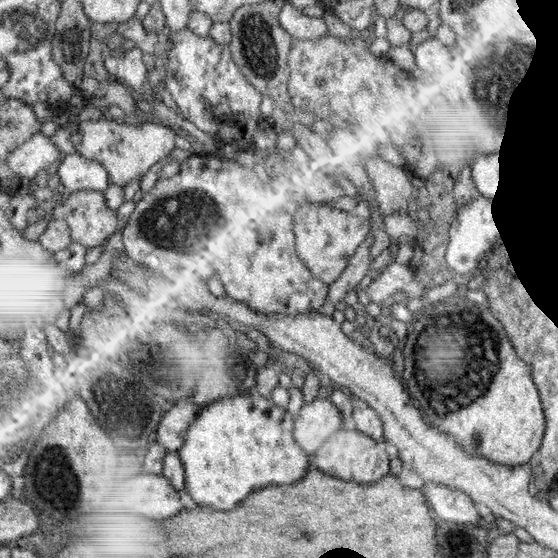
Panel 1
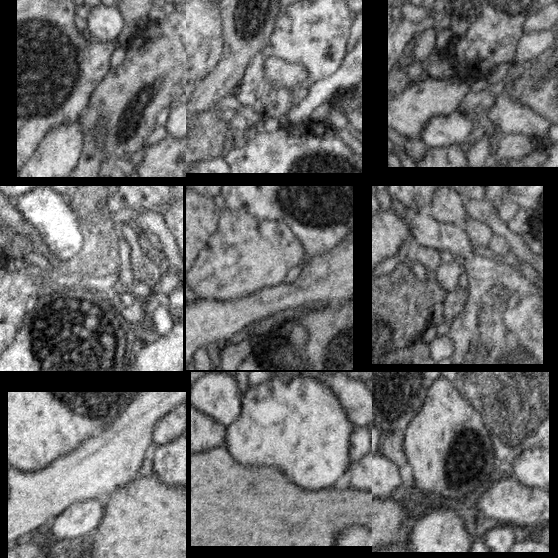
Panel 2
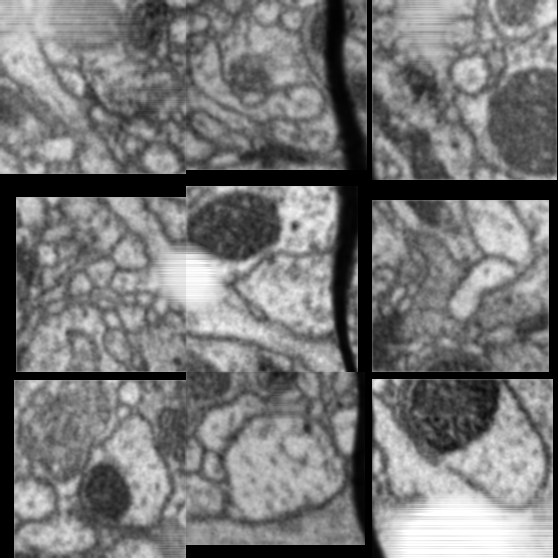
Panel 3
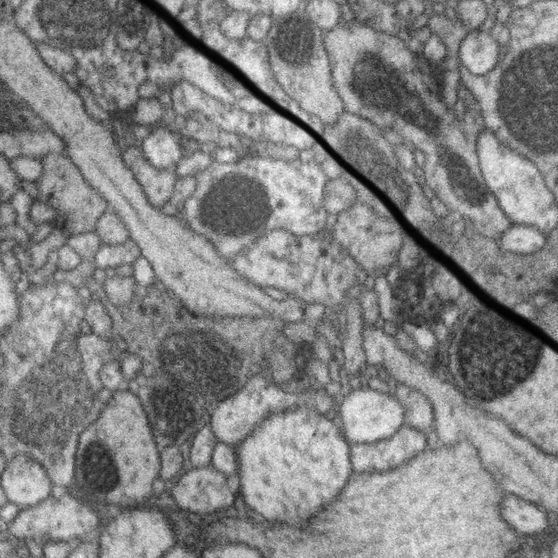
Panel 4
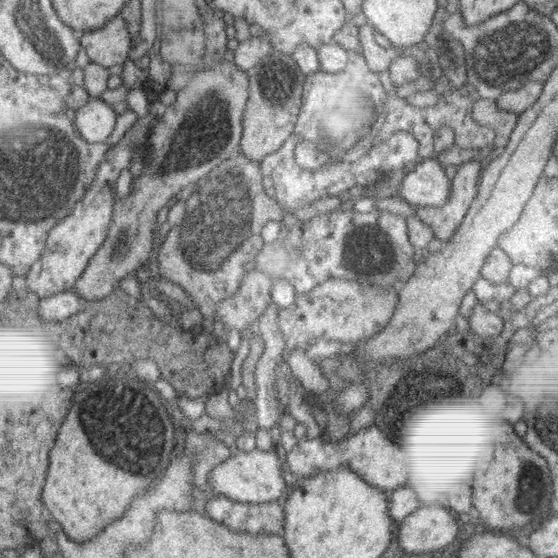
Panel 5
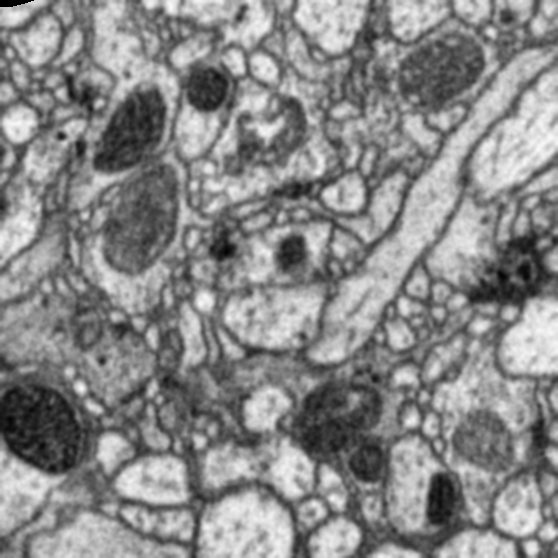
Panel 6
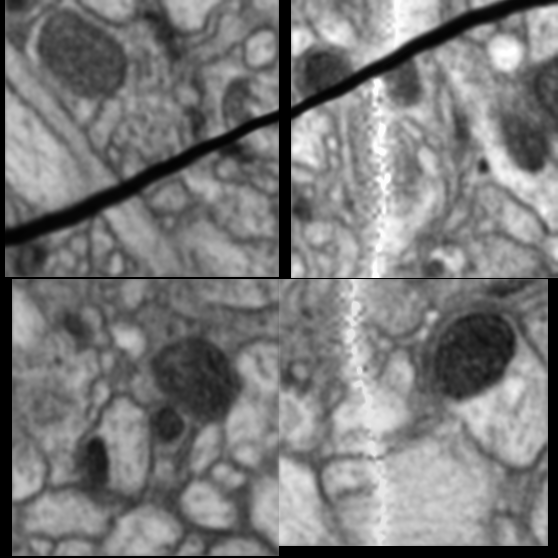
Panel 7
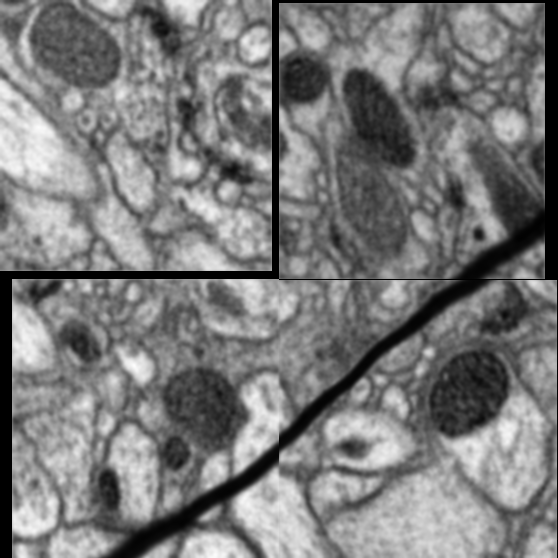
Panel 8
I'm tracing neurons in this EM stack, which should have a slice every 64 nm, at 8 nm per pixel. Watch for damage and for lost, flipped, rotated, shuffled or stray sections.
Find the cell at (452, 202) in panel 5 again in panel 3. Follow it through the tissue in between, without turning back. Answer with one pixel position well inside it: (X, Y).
(179, 219)

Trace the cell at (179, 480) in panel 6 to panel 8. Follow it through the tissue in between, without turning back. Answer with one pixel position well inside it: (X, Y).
(361, 439)

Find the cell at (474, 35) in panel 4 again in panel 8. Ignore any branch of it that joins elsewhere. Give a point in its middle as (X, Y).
(510, 125)

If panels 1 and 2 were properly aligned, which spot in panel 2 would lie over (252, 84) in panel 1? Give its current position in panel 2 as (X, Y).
(257, 48)

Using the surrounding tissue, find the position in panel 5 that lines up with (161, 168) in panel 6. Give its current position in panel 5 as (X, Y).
(235, 163)

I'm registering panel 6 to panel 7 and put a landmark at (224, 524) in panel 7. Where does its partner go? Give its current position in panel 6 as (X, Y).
(313, 556)

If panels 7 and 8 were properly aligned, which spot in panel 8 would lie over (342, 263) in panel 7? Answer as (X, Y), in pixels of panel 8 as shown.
(336, 294)

